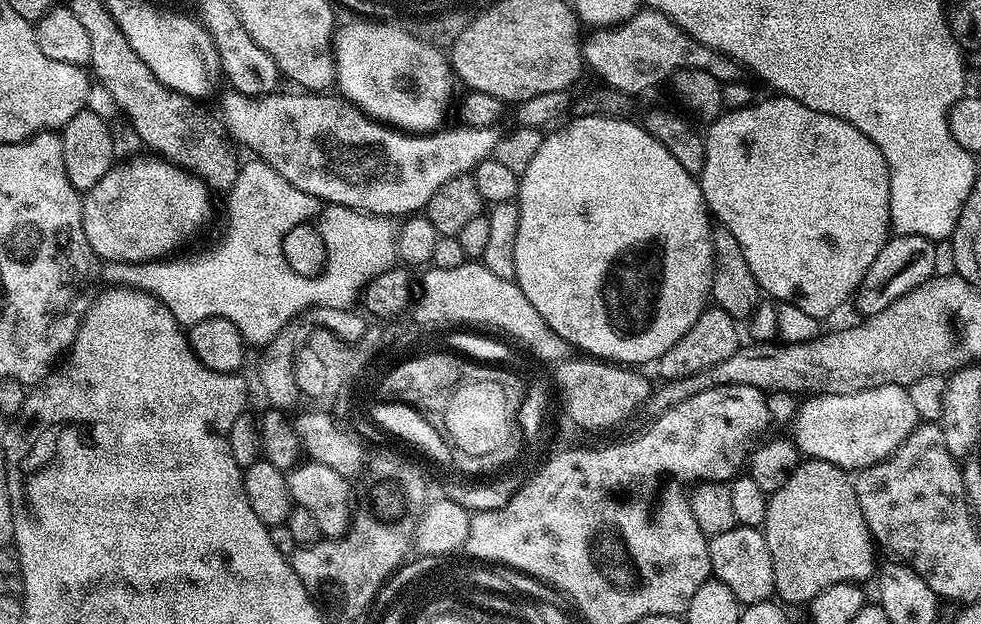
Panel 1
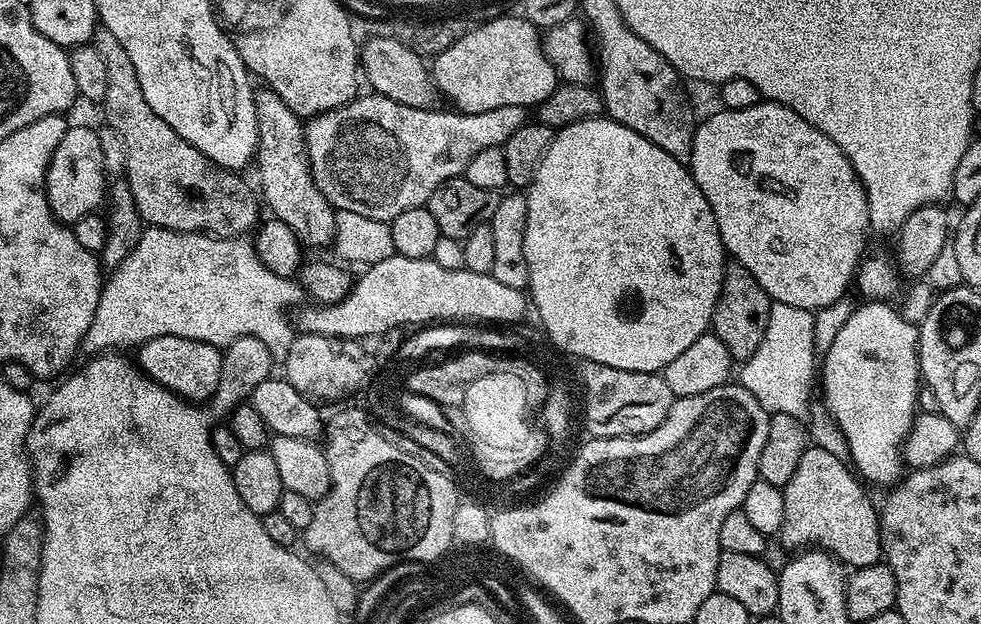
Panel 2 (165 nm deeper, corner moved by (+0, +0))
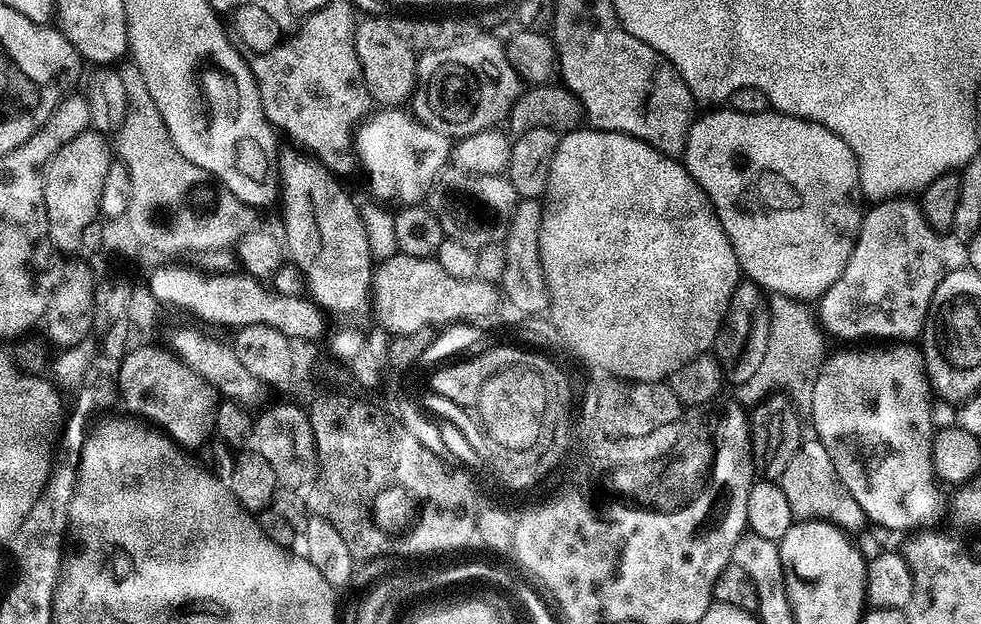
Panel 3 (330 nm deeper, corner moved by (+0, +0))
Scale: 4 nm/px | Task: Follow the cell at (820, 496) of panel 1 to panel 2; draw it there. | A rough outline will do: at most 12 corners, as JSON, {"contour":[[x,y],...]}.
{"contour":[[809,446],[778,540],[849,569],[881,563],[878,512],[845,461]]}

